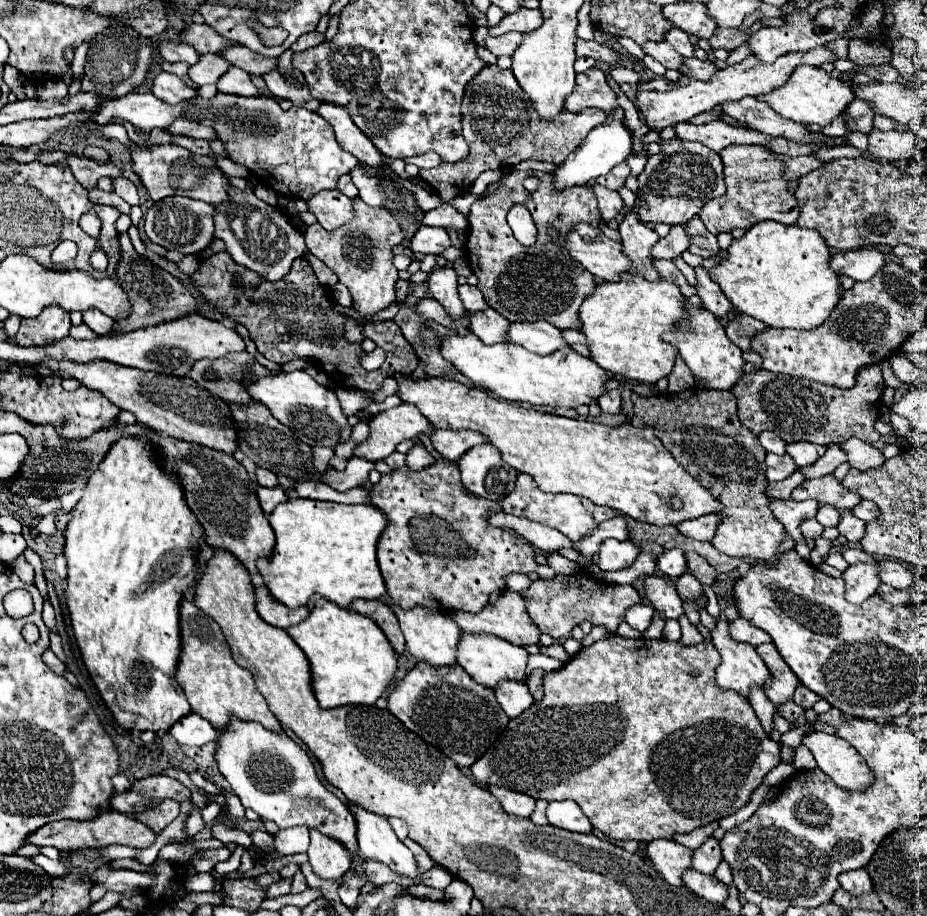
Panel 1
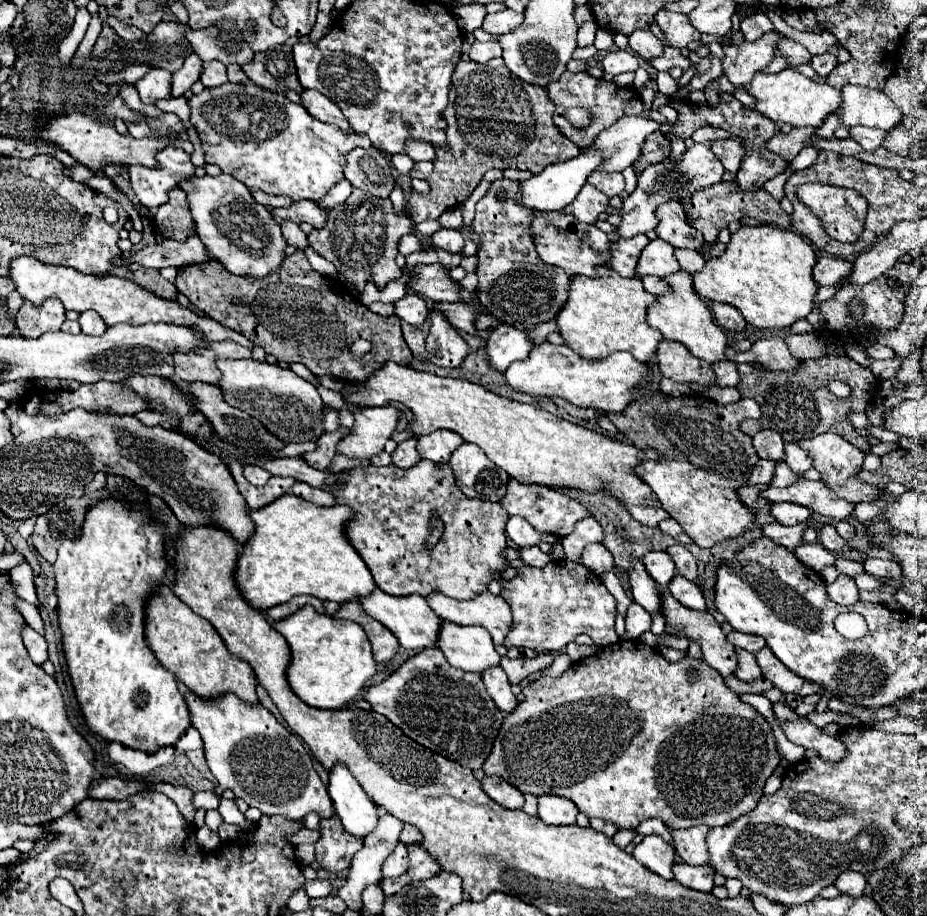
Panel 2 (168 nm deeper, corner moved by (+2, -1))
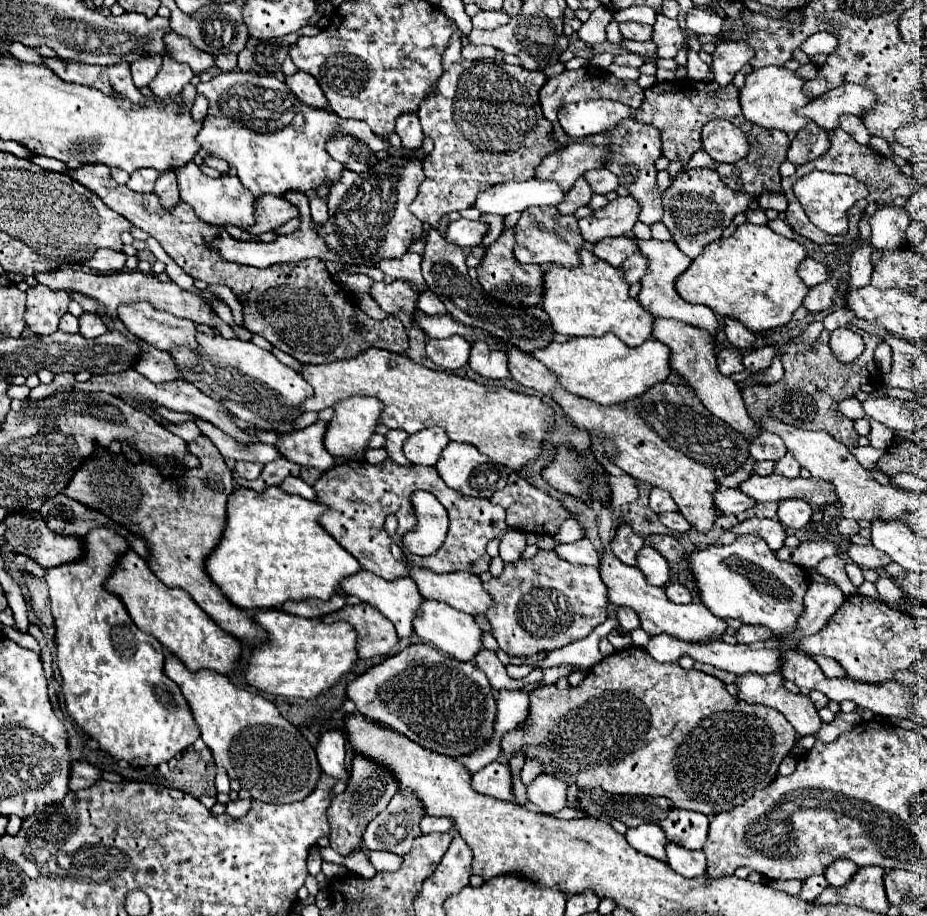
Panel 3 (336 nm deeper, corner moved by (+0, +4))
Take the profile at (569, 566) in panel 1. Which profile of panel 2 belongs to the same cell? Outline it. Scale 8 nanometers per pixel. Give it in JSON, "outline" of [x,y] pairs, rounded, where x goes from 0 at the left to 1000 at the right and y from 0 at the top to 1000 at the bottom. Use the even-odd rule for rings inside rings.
{"outline":[[[576,596],[576,598],[561,598],[559,603],[561,603],[563,614],[570,616],[570,618],[580,618],[580,620],[585,620],[585,618],[589,618],[591,614],[595,614],[595,609],[593,609],[591,605],[587,605],[580,596]]]}

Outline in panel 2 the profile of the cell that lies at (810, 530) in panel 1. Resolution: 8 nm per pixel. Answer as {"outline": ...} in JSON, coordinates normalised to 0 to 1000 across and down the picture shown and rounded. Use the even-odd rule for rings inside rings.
{"outline":[[[833,570],[833,572],[824,572],[820,579],[822,579],[822,583],[824,583],[826,587],[833,587],[837,594],[841,594],[841,596],[846,596],[846,598],[857,600],[857,598],[863,594],[865,581],[867,581],[869,576],[872,576],[869,572],[846,574],[846,572]]]}

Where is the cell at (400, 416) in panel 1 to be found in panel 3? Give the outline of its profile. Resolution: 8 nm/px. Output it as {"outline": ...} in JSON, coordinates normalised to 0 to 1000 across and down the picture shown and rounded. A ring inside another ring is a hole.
{"outline":[[[378,433],[360,442],[362,455],[354,462],[352,490],[356,497],[386,501],[393,497],[399,477],[410,464],[412,438],[403,433]]]}

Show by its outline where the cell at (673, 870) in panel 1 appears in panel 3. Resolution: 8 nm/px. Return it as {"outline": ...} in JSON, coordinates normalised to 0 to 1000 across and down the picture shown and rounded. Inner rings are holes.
{"outline":[[[701,898],[701,901],[690,901],[684,905],[677,905],[675,916],[686,929],[690,929],[699,936],[706,936],[710,940],[716,940],[716,942],[721,940],[721,936],[718,936],[718,920],[721,918],[718,918],[718,912],[712,901]]]}

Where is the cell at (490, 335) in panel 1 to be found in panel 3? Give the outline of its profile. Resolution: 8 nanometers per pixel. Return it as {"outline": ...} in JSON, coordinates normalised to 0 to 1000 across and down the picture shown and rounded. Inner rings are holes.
{"outline":[[[455,318],[453,326],[451,326],[451,337],[457,340],[460,344],[481,344],[481,335],[479,331],[472,326],[472,322],[468,322],[466,318]]]}

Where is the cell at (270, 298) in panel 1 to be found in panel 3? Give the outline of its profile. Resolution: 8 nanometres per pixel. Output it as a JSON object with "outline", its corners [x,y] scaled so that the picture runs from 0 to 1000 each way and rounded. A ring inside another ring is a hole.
{"outline":[[[110,178],[73,187],[73,191],[78,191],[78,195],[82,195],[84,200],[97,204],[97,209],[101,209],[119,228],[123,228],[129,235],[136,235],[136,239],[142,246],[170,261],[175,272],[207,305],[218,305],[224,311],[235,309],[248,313],[252,322],[259,324],[263,340],[263,357],[270,364],[283,366],[296,379],[315,388],[324,396],[360,396],[384,390],[399,379],[438,385],[440,366],[434,350],[425,344],[416,346],[414,350],[399,348],[391,337],[386,337],[378,320],[365,307],[360,307],[347,283],[339,281],[315,287],[296,287],[287,294],[246,287],[239,285],[237,278],[231,278],[229,274],[222,274],[222,270],[218,270],[218,263],[231,261],[237,254],[237,250],[218,243],[209,235],[209,228],[201,222],[194,222],[186,230],[177,230],[166,211],[153,213],[136,202],[127,202],[119,191],[119,182]]]}

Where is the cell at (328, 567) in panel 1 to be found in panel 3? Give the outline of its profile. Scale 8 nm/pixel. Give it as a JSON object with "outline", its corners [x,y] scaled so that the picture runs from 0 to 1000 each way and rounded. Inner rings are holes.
{"outline":[[[302,532],[276,538],[255,534],[246,545],[246,571],[239,591],[222,612],[222,623],[239,647],[259,665],[298,665],[311,654],[356,654],[369,632],[391,623],[388,615],[345,575],[343,567],[354,553],[330,547]]]}

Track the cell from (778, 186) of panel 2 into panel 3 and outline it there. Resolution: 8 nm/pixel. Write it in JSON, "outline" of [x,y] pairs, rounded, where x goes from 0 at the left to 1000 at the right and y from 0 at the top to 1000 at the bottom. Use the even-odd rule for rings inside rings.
{"outline":[[[822,211],[818,217],[819,227],[824,230],[827,227],[837,228],[841,233],[848,230],[848,215],[844,211]]]}

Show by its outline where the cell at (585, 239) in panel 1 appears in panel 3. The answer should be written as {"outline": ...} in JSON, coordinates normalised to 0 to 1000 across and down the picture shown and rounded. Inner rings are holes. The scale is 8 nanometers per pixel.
{"outline":[[[570,226],[563,230],[557,243],[557,270],[554,278],[561,287],[580,287],[580,289],[626,289],[626,272],[632,265],[626,257],[624,239],[619,235],[606,235],[600,226]]]}

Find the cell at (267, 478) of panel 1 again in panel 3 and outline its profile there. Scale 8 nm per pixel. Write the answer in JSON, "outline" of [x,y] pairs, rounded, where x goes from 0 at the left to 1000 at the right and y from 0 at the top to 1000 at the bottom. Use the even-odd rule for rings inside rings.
{"outline":[[[257,503],[255,505],[255,514],[261,519],[261,521],[265,521],[265,523],[278,523],[280,521],[280,516],[283,516],[283,512],[285,512],[285,508],[283,505],[263,505],[263,503]]]}

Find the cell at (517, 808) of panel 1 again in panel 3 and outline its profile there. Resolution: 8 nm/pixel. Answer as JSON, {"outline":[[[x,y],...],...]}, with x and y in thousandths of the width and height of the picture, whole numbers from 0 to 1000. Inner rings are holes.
{"outline":[[[533,831],[518,840],[516,844],[509,846],[509,859],[511,864],[535,870],[542,874],[554,874],[554,864],[552,864],[552,842],[546,833]]]}

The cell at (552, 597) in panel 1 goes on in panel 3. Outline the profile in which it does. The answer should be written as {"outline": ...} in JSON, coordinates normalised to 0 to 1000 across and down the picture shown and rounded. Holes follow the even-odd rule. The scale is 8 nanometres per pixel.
{"outline":[[[580,602],[574,610],[546,615],[544,626],[531,630],[522,641],[533,652],[533,663],[524,671],[533,698],[550,717],[570,717],[630,698],[656,674],[656,641],[645,619],[619,617],[604,610],[600,602]]]}

